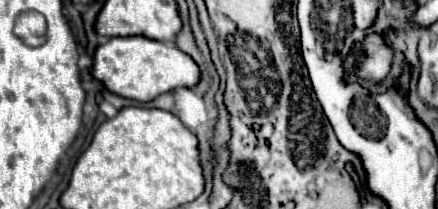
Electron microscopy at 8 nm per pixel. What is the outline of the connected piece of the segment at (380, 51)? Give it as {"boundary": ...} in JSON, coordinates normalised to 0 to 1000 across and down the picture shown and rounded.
{"boundary":[[[840,163],[831,182],[831,258],[822,306],[822,364],[845,383],[877,383],[895,297],[895,239],[881,220],[877,172]]]}

